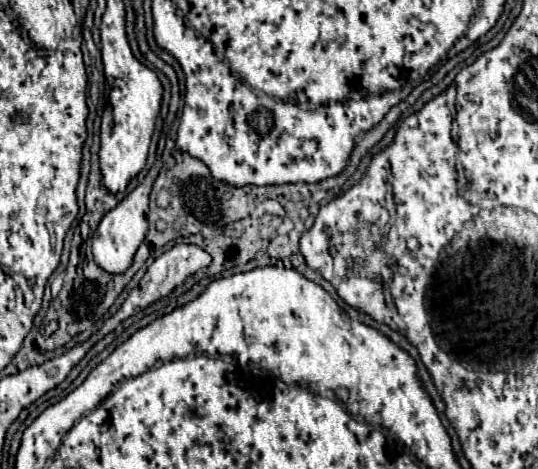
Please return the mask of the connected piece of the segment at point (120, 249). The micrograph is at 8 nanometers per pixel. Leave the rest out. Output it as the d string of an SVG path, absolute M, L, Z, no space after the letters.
M156 159L156 163L152 165L152 169L148 171L146 179L132 191L128 193L112 211L108 211L104 215L104 219L100 221L94 237L92 237L92 253L94 253L94 261L108 273L118 275L124 273L130 263L132 257L136 253L136 249L140 247L140 243L144 241L146 233L148 233L148 221L146 221L146 211L149 209L150 191L152 191L152 183L158 177L160 171L160 159Z

